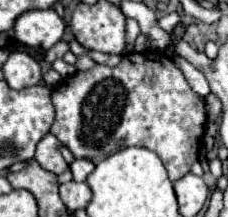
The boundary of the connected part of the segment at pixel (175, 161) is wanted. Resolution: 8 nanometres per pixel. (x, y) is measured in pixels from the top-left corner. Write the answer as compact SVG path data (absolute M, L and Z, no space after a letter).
M129 53L117 67L93 65L89 71L77 71L51 91L51 101L55 107L51 133L73 153L75 159L89 159L99 163L115 151L127 147L145 147L159 155L169 173L169 179L177 181L191 171L191 165L199 157L199 143L205 135L207 123L205 99L187 85L183 73L167 55Z

